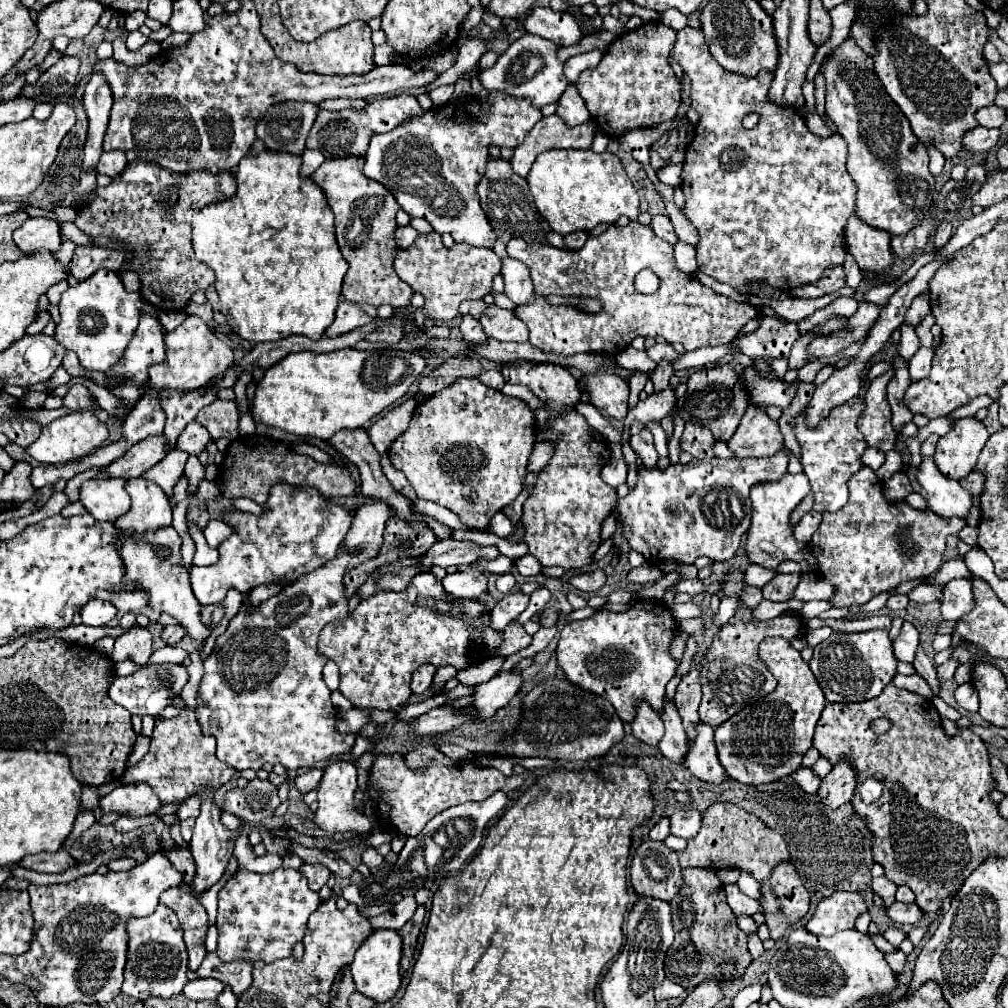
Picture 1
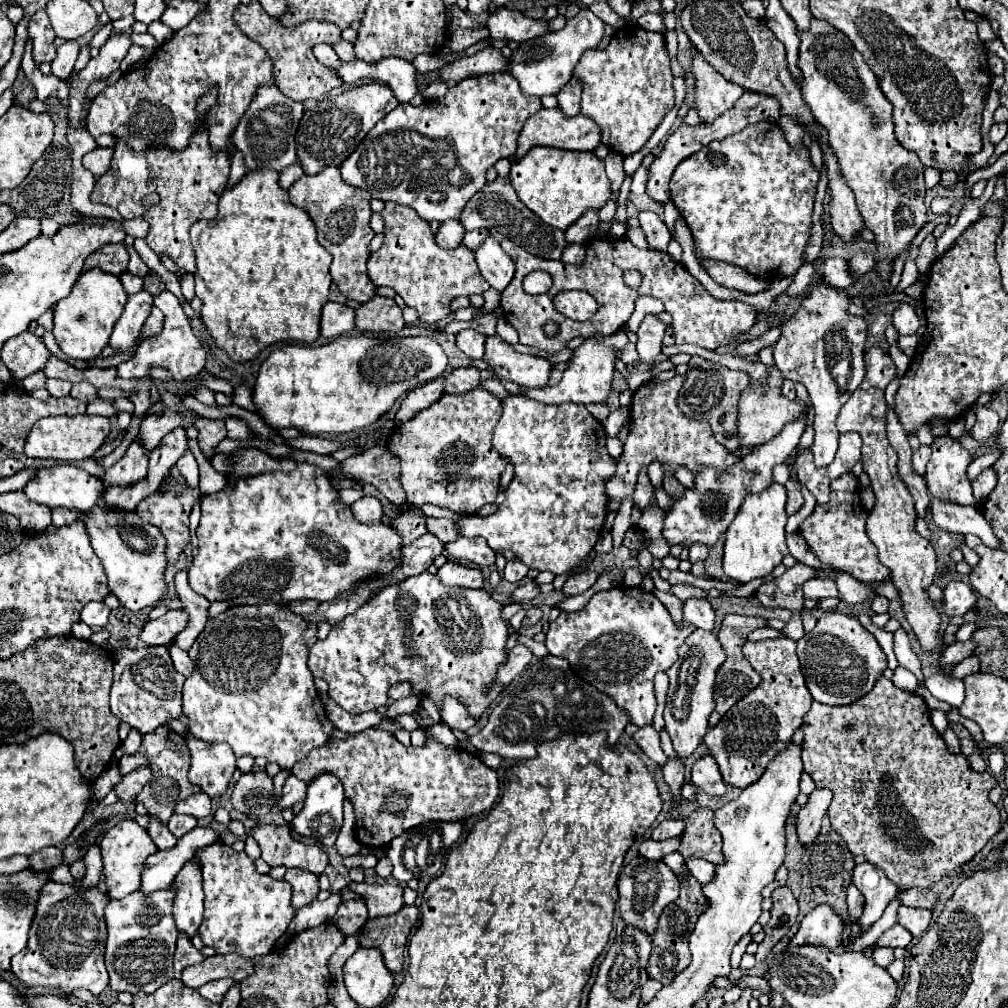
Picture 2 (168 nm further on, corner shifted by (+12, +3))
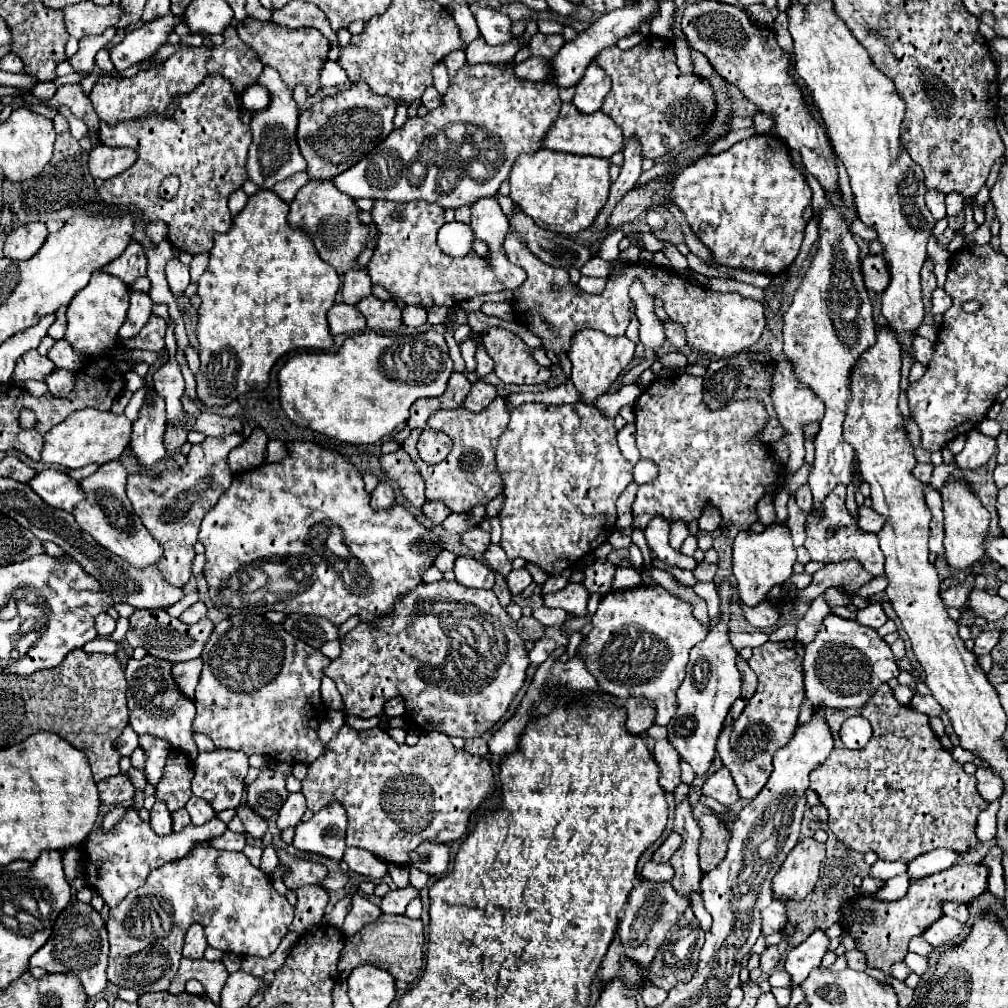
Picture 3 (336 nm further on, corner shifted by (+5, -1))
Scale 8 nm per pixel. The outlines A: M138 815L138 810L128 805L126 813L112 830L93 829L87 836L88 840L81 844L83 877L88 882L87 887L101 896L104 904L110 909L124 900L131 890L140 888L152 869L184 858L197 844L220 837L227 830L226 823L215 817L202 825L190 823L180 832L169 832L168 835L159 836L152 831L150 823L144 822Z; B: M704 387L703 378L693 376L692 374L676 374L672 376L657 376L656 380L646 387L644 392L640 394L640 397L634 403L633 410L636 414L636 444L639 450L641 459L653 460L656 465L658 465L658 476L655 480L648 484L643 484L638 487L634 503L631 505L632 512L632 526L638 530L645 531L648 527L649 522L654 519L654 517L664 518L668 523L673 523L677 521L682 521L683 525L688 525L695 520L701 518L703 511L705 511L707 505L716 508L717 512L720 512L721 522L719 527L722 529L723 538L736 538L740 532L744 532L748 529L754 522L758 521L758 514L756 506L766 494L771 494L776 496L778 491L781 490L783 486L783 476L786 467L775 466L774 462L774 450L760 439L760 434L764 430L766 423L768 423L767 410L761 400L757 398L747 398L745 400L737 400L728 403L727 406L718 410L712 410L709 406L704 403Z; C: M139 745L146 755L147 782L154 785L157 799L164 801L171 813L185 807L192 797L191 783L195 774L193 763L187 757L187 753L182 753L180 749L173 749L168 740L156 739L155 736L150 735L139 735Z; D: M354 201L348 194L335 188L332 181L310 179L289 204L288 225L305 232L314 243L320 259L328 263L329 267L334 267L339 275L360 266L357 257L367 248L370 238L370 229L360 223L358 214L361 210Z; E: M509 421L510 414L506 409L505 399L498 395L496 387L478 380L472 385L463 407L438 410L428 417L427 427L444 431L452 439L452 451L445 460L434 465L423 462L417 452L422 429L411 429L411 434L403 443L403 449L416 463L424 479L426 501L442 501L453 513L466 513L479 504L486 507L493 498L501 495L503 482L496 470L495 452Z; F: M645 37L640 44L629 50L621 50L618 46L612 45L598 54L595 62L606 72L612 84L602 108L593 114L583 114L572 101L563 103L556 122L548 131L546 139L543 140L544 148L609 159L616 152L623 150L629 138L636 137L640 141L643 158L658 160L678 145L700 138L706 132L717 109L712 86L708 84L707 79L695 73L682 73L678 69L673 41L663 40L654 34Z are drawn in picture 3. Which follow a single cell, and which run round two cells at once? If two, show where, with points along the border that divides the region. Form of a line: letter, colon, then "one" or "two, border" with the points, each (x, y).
A: one
B: one
C: two, border (173, 749), (166, 758), (161, 776), (155, 786)
D: one
E: two, border (498, 396), (479, 411), (469, 411), (463, 407)
F: two, border (600, 109), (620, 128), (624, 143)

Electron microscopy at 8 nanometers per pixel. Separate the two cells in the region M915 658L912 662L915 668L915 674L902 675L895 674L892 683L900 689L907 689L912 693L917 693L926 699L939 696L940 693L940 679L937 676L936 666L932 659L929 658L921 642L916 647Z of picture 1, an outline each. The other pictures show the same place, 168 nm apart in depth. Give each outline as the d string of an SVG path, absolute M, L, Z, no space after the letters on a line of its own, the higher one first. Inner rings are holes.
M921 642L919 646L916 647L915 658L912 662L916 673L919 674L923 679L925 679L927 685L931 687L933 691L933 696L939 696L940 693L940 679L937 676L936 666L932 659L929 658Z
M915 672L913 675L902 675L900 673L895 674L893 680L891 680L893 685L899 687L900 689L907 689L912 693L917 693L926 699L934 698L933 691L931 687L927 685L925 679L923 679L919 674Z

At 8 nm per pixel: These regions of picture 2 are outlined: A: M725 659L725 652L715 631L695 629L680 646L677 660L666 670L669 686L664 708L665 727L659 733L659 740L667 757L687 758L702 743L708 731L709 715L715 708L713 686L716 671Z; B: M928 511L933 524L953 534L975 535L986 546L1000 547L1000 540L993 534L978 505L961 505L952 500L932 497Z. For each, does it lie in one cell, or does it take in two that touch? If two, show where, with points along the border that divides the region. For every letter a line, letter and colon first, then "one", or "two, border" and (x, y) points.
A: two, border (664, 727), (671, 741), (677, 755)
B: one

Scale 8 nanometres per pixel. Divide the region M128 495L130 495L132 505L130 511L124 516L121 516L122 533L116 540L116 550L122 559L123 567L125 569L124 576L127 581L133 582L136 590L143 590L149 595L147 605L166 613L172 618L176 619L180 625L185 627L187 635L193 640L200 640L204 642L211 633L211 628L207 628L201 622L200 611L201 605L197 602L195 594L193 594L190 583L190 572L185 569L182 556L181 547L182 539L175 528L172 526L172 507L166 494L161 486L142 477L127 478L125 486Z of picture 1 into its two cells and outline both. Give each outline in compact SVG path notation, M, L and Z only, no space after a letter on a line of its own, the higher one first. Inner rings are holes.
M136 477L127 478L124 488L130 495L132 505L130 511L121 516L122 533L116 540L116 550L130 535L172 525L172 507L161 486Z
M172 525L149 530L143 534L133 534L124 540L118 553L125 569L127 581L133 582L136 590L143 590L149 595L147 605L166 613L185 627L187 635L193 640L204 642L211 633L201 622L201 605L193 594L190 572L185 569L181 556L182 539Z

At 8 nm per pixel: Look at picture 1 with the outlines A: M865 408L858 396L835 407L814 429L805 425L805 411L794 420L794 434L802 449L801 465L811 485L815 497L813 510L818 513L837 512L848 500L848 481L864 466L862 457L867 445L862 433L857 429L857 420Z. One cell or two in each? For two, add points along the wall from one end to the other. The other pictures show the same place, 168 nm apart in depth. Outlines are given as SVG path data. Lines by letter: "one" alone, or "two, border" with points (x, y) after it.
A: one

